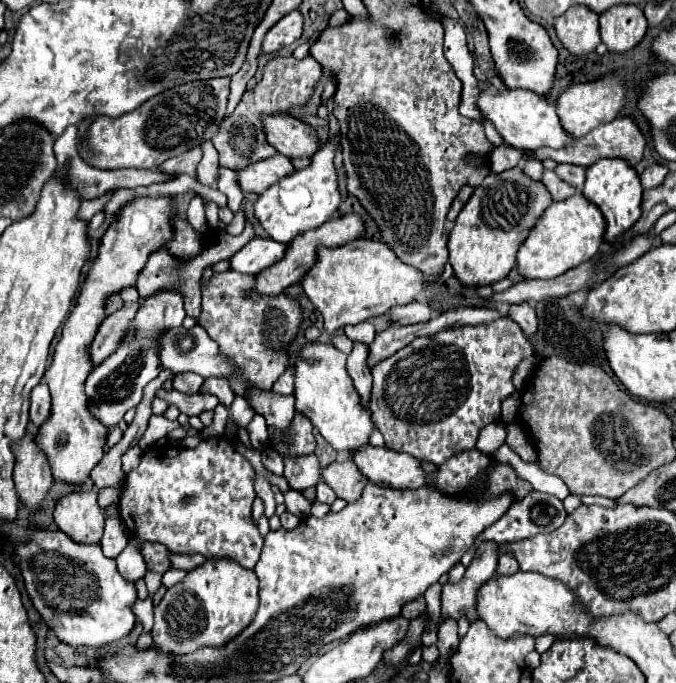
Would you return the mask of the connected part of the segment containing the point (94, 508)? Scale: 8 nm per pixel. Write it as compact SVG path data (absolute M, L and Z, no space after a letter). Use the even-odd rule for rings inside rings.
M79 491L63 497L53 511L57 527L79 543L99 543L105 515L97 503L97 491Z

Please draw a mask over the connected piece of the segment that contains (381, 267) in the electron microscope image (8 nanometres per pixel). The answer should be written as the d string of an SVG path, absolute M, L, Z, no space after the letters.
M357 239L351 241L347 245L341 245L339 249L319 249L317 251L317 263L313 267L313 271L309 271L301 285L305 295L313 301L313 305L323 313L325 317L325 331L329 335L333 335L337 329L345 327L345 325L353 325L353 323L361 323L367 321L369 317L377 317L387 313L391 307L395 305L409 305L413 301L417 301L423 293L425 293L425 277L423 273L413 267L403 263L391 247L385 247L385 243L381 241L373 241L373 239Z

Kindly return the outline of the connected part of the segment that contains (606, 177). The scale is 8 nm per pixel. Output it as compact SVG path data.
M617 157L601 159L593 167L587 167L583 195L591 203L595 203L601 209L601 213L605 215L605 221L607 221L605 241L607 243L615 243L615 239L619 239L619 235L623 231L627 231L627 227L631 227L631 223L635 223L635 219L639 219L639 203L643 197L641 179L639 179L637 171L631 165L627 165L627 161L623 161L623 159L617 159Z

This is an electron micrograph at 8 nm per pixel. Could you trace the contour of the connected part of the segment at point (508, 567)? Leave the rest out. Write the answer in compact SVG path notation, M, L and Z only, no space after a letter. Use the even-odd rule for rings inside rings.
M503 553L503 555L499 557L497 571L499 571L501 575L511 575L511 573L519 571L519 563L515 561L515 555L511 555L511 553Z

